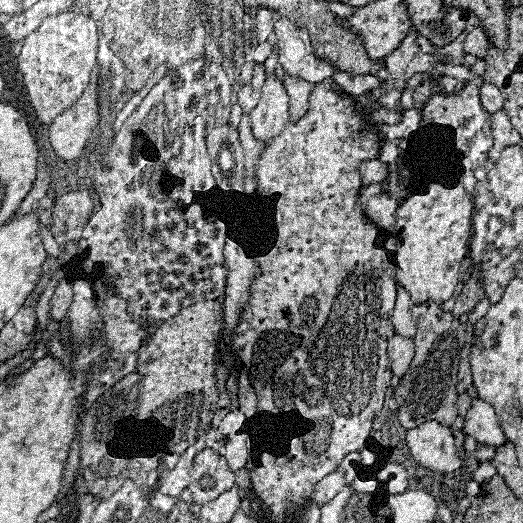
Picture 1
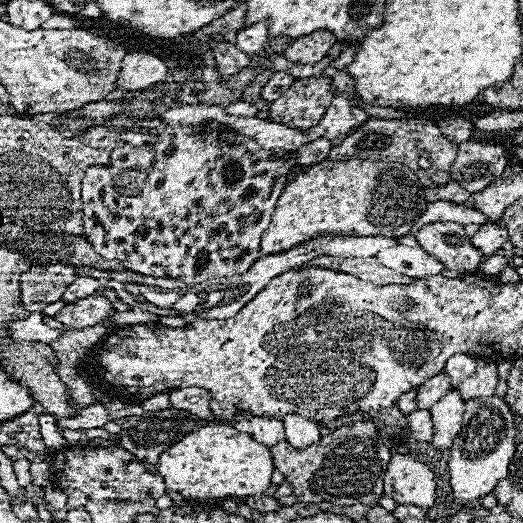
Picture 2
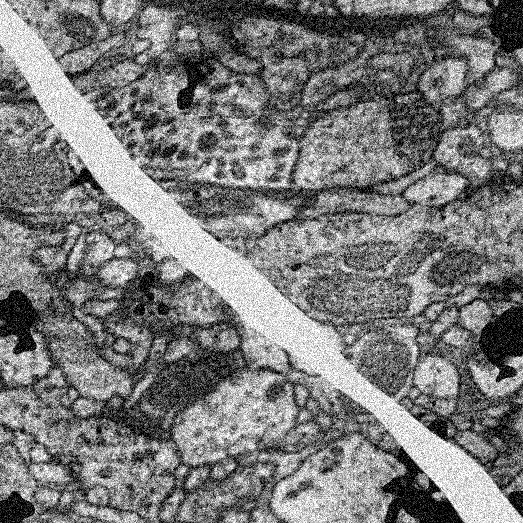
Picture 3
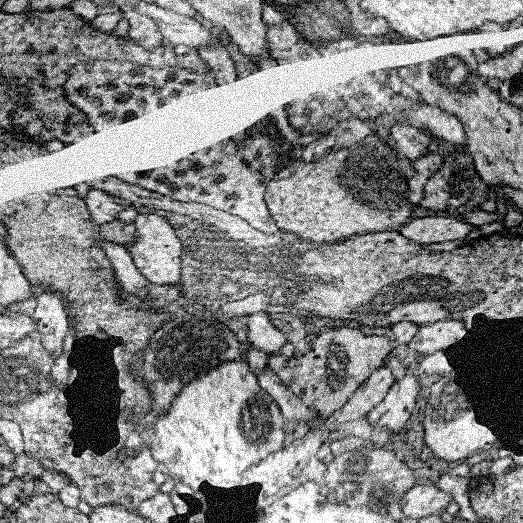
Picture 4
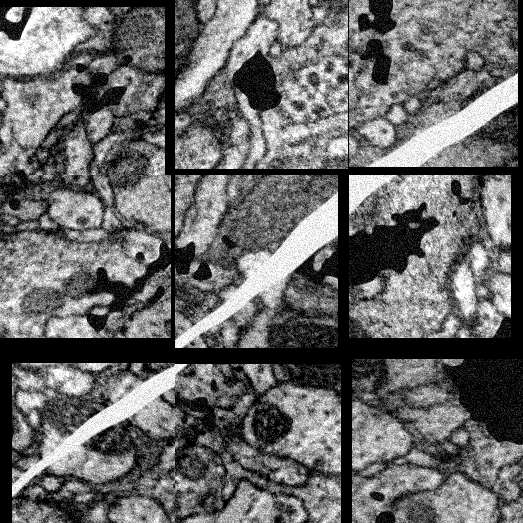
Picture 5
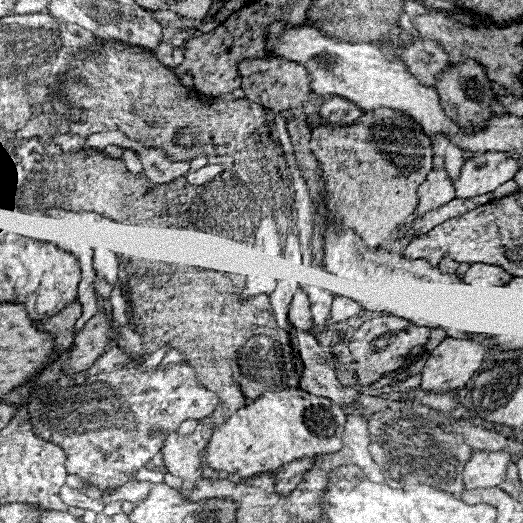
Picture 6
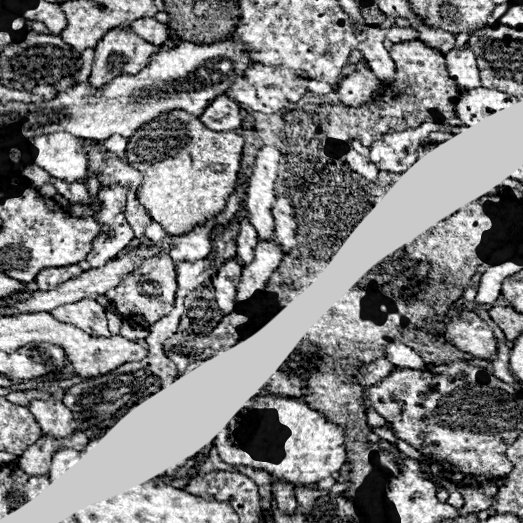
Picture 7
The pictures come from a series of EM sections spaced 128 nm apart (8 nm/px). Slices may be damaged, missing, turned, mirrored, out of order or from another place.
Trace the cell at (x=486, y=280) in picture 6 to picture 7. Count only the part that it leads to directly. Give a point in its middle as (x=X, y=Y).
(x=47, y=279)

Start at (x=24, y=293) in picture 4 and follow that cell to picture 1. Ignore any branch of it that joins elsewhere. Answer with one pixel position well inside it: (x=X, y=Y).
(x=383, y=25)

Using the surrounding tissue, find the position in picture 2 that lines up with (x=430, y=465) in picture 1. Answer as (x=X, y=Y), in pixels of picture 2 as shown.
(x=428, y=486)

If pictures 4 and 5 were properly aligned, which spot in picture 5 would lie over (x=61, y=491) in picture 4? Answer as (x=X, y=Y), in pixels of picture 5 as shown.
(x=518, y=479)

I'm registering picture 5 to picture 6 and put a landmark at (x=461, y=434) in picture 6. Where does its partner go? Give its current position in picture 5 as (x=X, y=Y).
(x=156, y=473)

